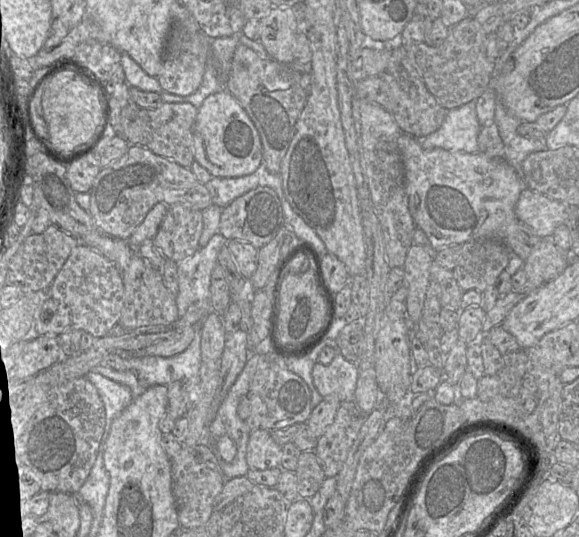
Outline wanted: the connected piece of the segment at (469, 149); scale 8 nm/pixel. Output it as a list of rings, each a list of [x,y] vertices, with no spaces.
[[[476,101],[447,110],[441,126],[433,133],[419,137],[423,149],[441,148],[453,152],[480,153],[478,135],[481,129],[476,113]]]

